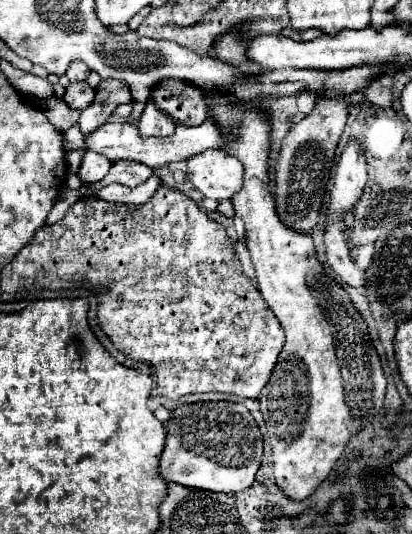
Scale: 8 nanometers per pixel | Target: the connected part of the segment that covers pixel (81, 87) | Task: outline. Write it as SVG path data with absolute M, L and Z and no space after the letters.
M76 81L66 87L64 101L74 109L84 109L90 105L90 99L94 99L94 89L86 81Z

